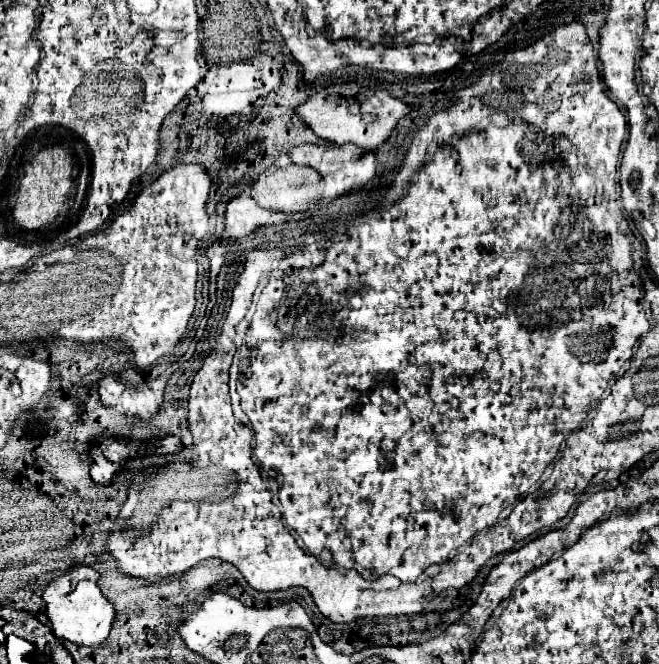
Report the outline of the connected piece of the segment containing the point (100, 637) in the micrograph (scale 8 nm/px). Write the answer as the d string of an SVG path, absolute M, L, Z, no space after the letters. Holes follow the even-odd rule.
M75 565L67 575L55 579L49 583L49 587L43 593L43 601L47 607L47 617L51 619L53 633L59 639L69 639L77 645L101 645L107 641L109 631L113 629L117 611L115 605L103 595L99 589L101 573L87 567L87 565ZM71 579L77 579L77 585L71 589Z

